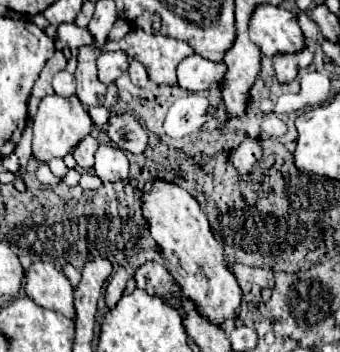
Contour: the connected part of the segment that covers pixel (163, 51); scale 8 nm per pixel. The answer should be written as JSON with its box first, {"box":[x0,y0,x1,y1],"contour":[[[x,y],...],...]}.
{"box":[100,28,194,86],"contour":[[[130,28],[130,32],[114,42],[106,40],[104,46],[100,46],[100,54],[104,52],[126,52],[130,58],[140,60],[152,82],[156,84],[168,84],[174,86],[176,80],[176,66],[186,58],[192,56],[194,50],[186,42],[172,40],[166,36],[156,36],[156,34],[146,34],[140,28]]]}

